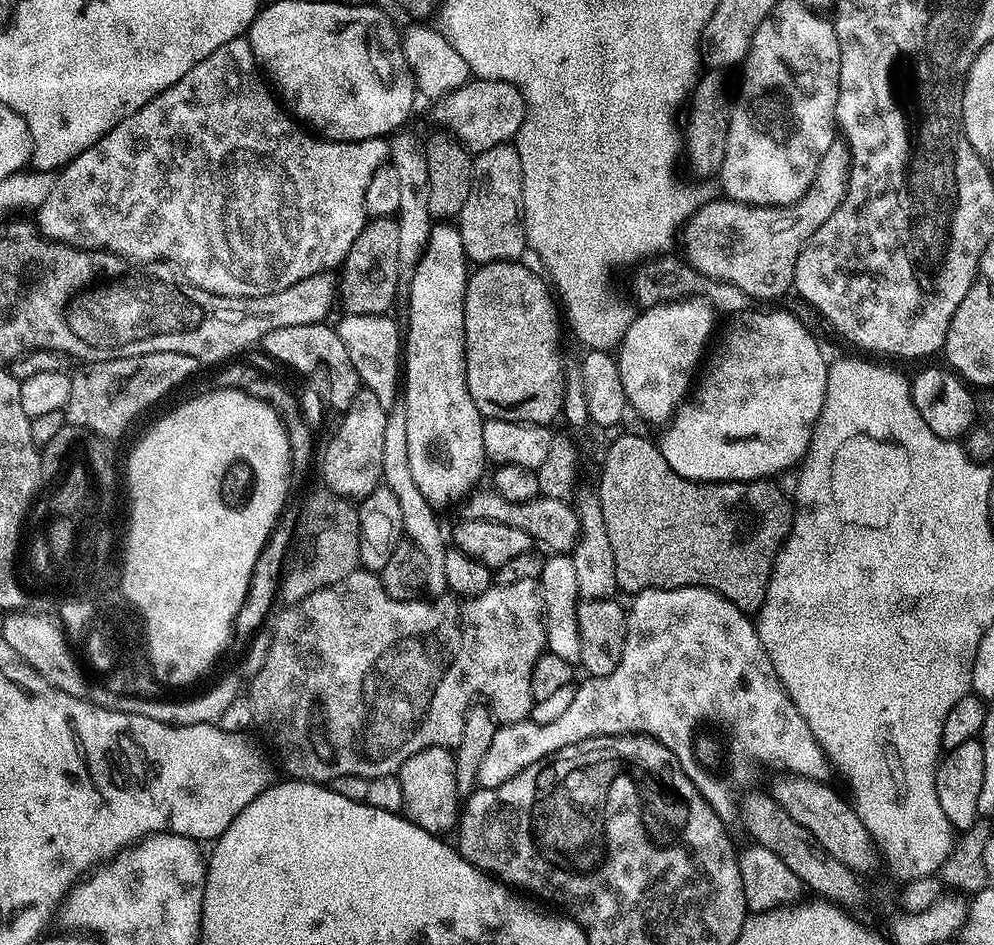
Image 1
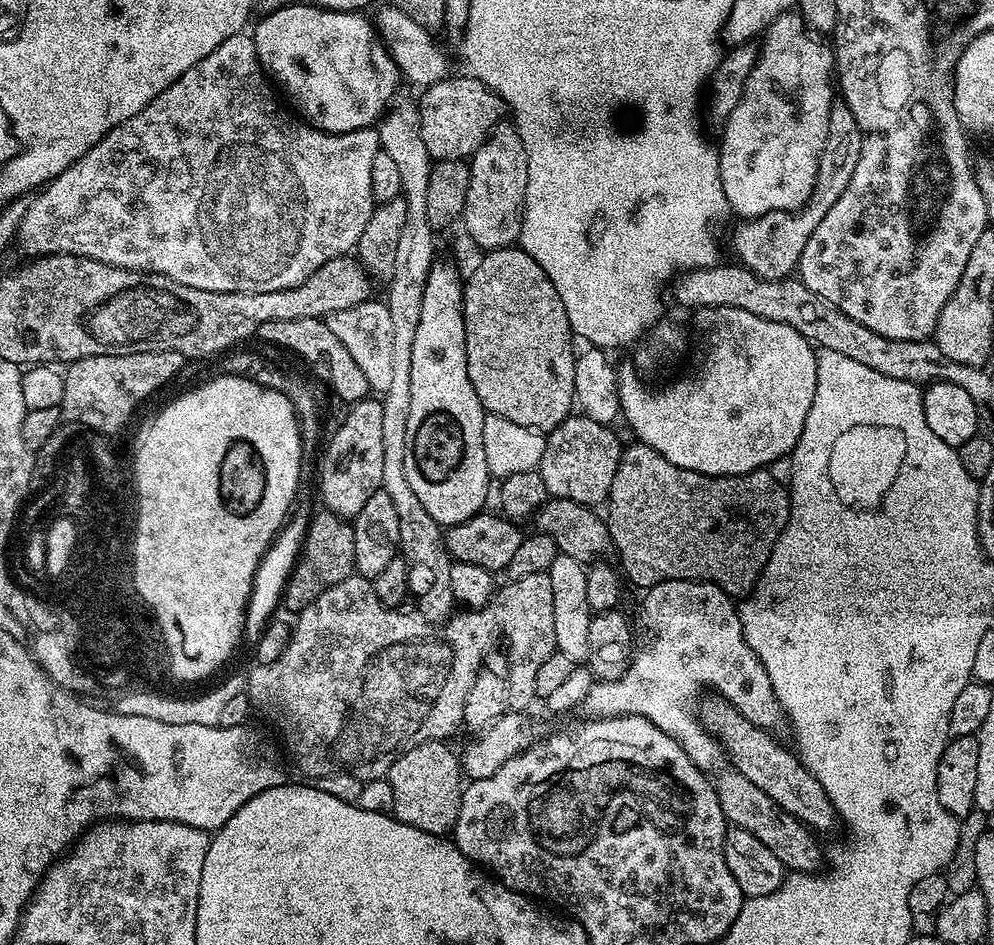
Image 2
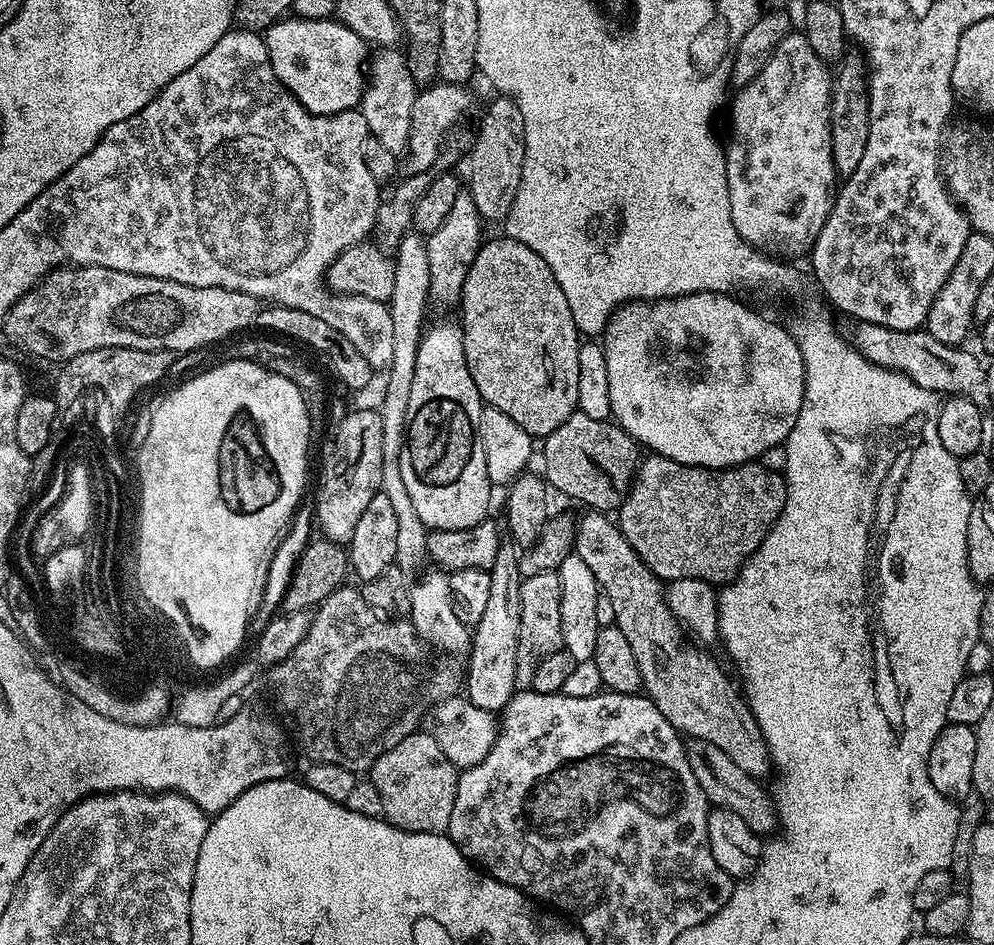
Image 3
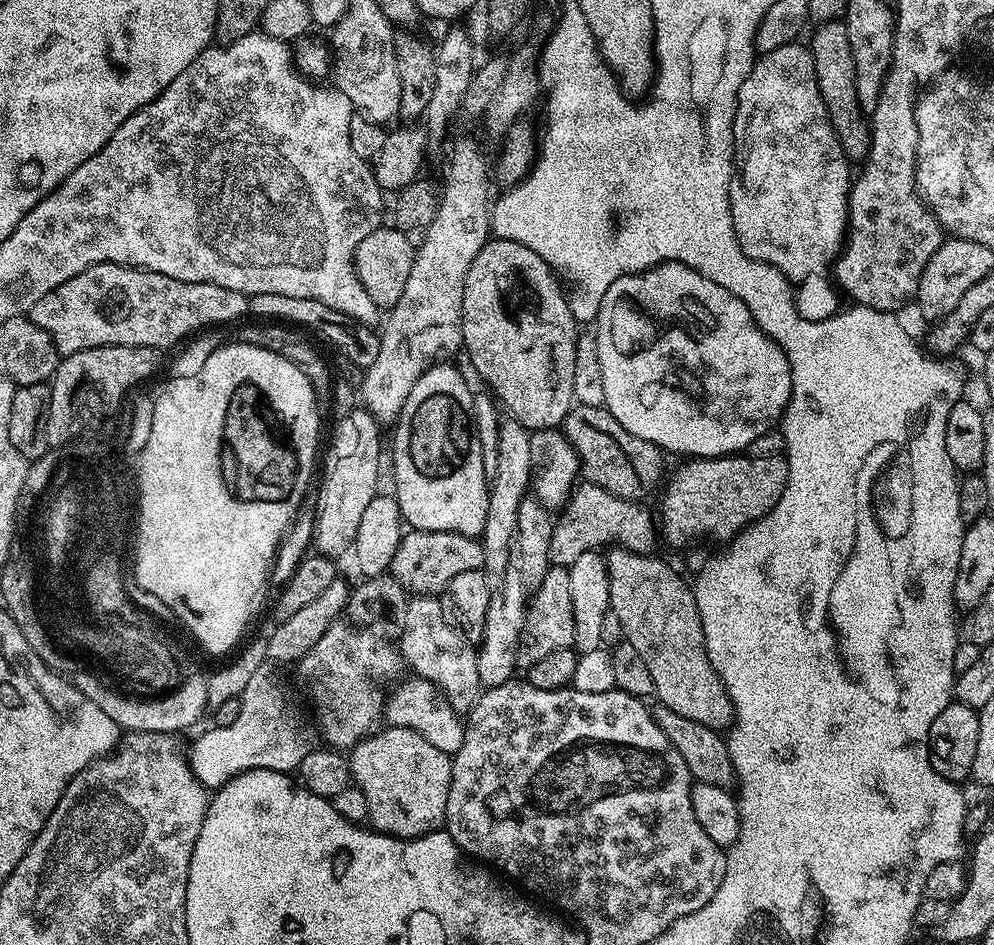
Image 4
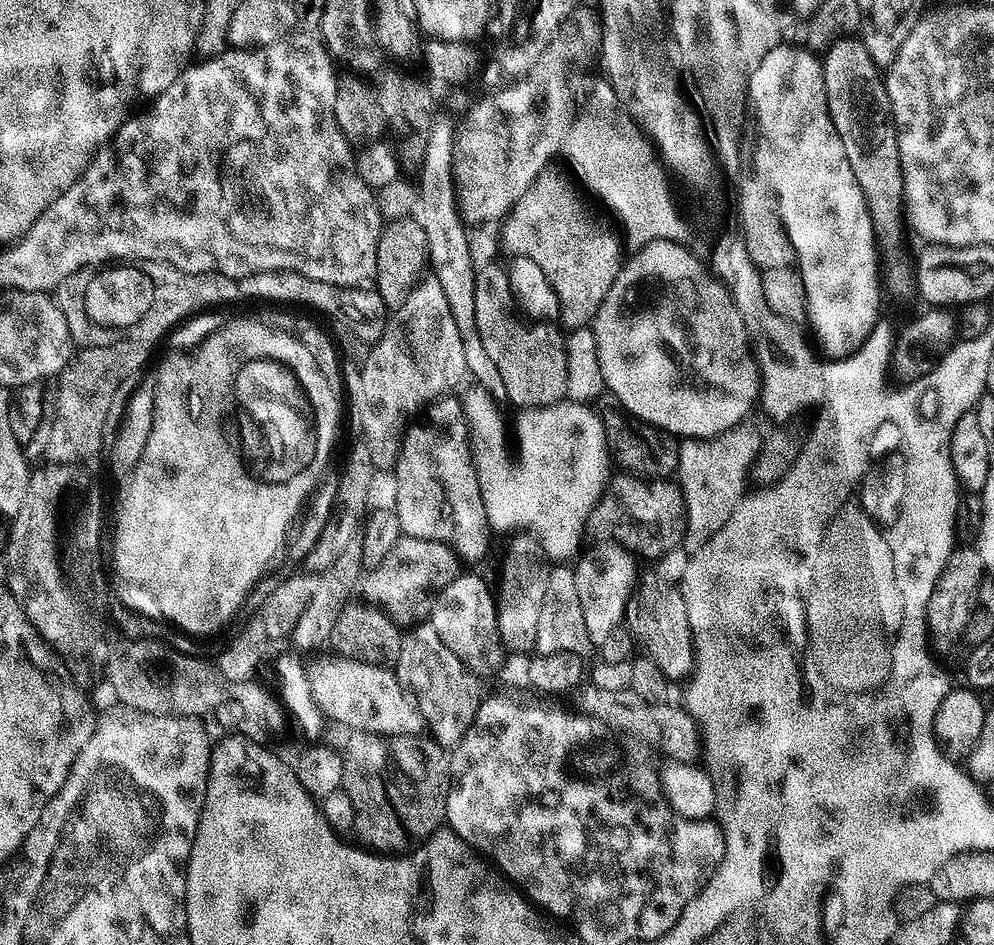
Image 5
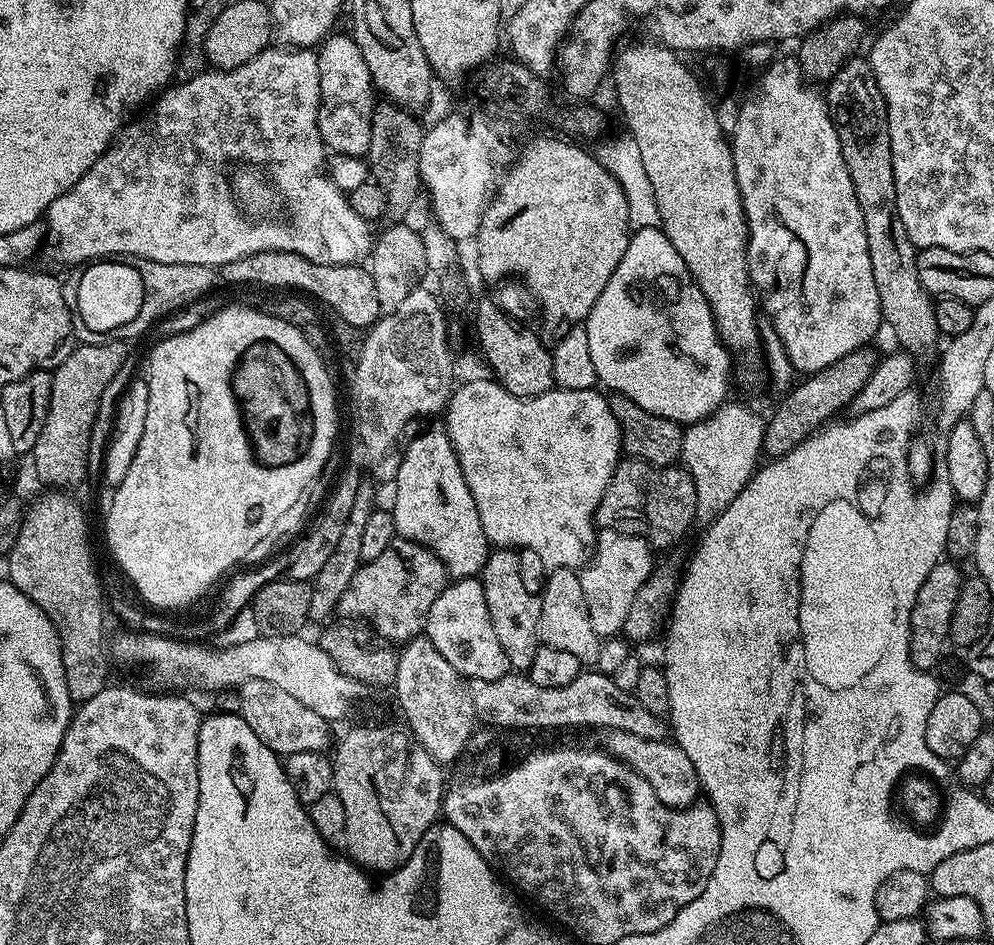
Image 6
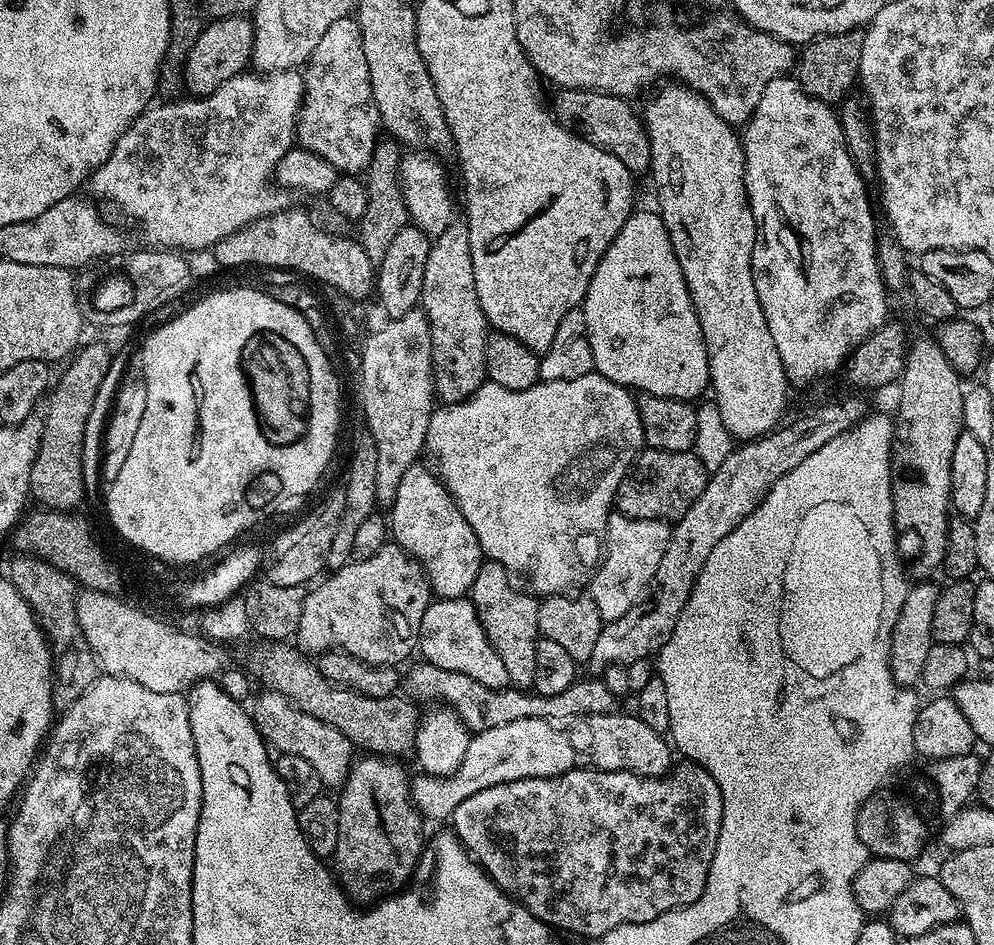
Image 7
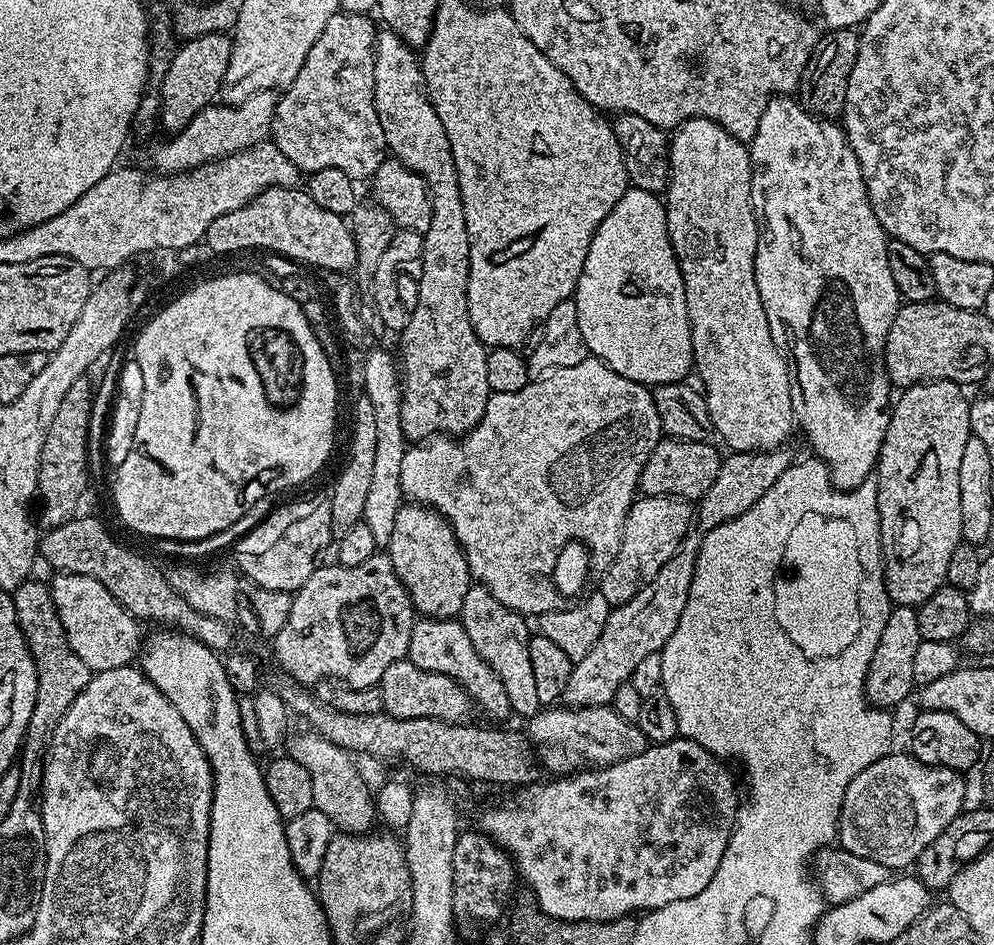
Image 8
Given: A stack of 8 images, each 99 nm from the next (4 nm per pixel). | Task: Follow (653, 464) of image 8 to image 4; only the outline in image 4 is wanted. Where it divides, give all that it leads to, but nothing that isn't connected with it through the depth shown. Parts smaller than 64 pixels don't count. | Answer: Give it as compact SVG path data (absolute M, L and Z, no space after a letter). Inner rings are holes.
M580 482L572 489L571 496L568 497L567 504L559 509L552 526L552 537L550 538L550 550L548 551L549 565L557 568L567 568L574 562L574 558L593 550L603 549L603 544L607 546L619 546L628 548L632 552L651 553L652 548L658 541L658 524L654 519L654 512L648 508L643 508L643 503L635 500L623 500L614 494L610 494L602 486L595 482Z

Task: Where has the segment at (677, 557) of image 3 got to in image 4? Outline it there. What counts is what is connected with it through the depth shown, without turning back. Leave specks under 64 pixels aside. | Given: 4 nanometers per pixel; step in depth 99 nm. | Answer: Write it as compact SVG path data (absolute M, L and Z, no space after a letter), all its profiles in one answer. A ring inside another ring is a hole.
M737 454L692 458L672 477L667 477L660 496L658 508L658 532L680 548L691 540L733 540L736 535L750 527L753 522L767 516L782 498L788 481L788 461L783 455L756 456Z

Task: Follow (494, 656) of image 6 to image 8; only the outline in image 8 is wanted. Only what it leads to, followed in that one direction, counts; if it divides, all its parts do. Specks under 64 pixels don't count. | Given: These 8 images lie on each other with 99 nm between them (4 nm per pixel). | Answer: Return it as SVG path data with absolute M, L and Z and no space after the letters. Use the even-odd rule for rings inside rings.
M431 618L417 619L412 625L410 646L407 660L414 666L422 666L422 670L434 670L434 674L446 674L460 683L470 694L473 705L489 716L489 721L504 722L507 716L513 715L510 698L506 698L506 690L502 686L502 678L482 662L478 650L470 643L470 634L460 625L459 619L433 620Z

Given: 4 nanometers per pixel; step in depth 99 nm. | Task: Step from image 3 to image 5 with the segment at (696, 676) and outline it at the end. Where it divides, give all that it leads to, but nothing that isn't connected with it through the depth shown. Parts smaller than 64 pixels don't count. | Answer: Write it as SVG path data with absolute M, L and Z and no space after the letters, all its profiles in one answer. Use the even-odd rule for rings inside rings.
M660 576L639 577L632 597L624 611L624 623L632 632L643 655L649 656L670 682L691 677L696 663L696 647L692 645L690 618L686 616L686 602L675 583L667 584Z

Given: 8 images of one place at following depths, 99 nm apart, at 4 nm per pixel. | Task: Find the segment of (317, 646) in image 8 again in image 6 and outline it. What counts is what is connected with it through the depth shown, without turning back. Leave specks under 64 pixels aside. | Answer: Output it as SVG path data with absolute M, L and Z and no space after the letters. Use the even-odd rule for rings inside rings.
M397 538L378 558L361 563L354 578L350 578L350 586L346 586L346 594L342 594L338 612L353 622L367 622L383 640L403 646L424 632L430 606L449 582L444 563L429 548Z

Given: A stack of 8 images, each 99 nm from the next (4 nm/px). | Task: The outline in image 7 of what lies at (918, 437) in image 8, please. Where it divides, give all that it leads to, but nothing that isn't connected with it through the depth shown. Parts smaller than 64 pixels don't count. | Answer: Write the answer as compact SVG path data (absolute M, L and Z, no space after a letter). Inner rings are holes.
M931 335L920 336L909 343L908 359L904 361L904 372L898 381L900 409L894 412L894 432L898 437L899 459L900 456L904 459L916 480L904 480L901 484L899 481L895 485L892 513L900 559L916 578L931 577L928 575L944 563L952 508L950 458L954 458L954 445L964 431L962 398L965 385L960 384L960 380L961 373L946 359L940 344Z

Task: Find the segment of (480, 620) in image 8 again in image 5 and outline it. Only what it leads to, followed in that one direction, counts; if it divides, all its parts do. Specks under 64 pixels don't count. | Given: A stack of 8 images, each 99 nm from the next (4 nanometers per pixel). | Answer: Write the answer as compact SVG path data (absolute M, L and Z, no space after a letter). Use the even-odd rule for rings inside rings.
M535 535L516 536L504 556L504 577L498 588L498 630L505 649L512 652L531 653L536 647L538 617L542 610L542 598L546 598L546 578L550 567L549 557L544 554Z

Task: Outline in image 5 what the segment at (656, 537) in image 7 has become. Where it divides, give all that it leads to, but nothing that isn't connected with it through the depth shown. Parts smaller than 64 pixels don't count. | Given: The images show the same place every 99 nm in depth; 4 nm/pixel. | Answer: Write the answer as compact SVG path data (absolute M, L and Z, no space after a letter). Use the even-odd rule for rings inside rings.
M596 542L593 548L587 548L579 553L575 561L574 582L578 585L578 598L582 602L586 634L590 634L590 642L598 646L614 630L614 626L624 623L628 599L638 582L638 560L627 548L615 542Z

